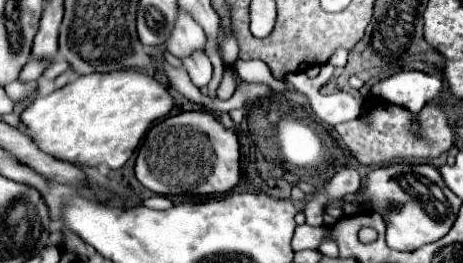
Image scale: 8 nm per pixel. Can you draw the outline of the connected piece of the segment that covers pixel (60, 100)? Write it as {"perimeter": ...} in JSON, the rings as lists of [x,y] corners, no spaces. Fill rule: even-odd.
{"perimeter":[[[138,70],[86,74],[52,94],[38,96],[22,114],[22,132],[50,156],[78,166],[106,164],[116,170],[138,148],[150,124],[164,118],[174,102],[168,90],[152,76]]]}

